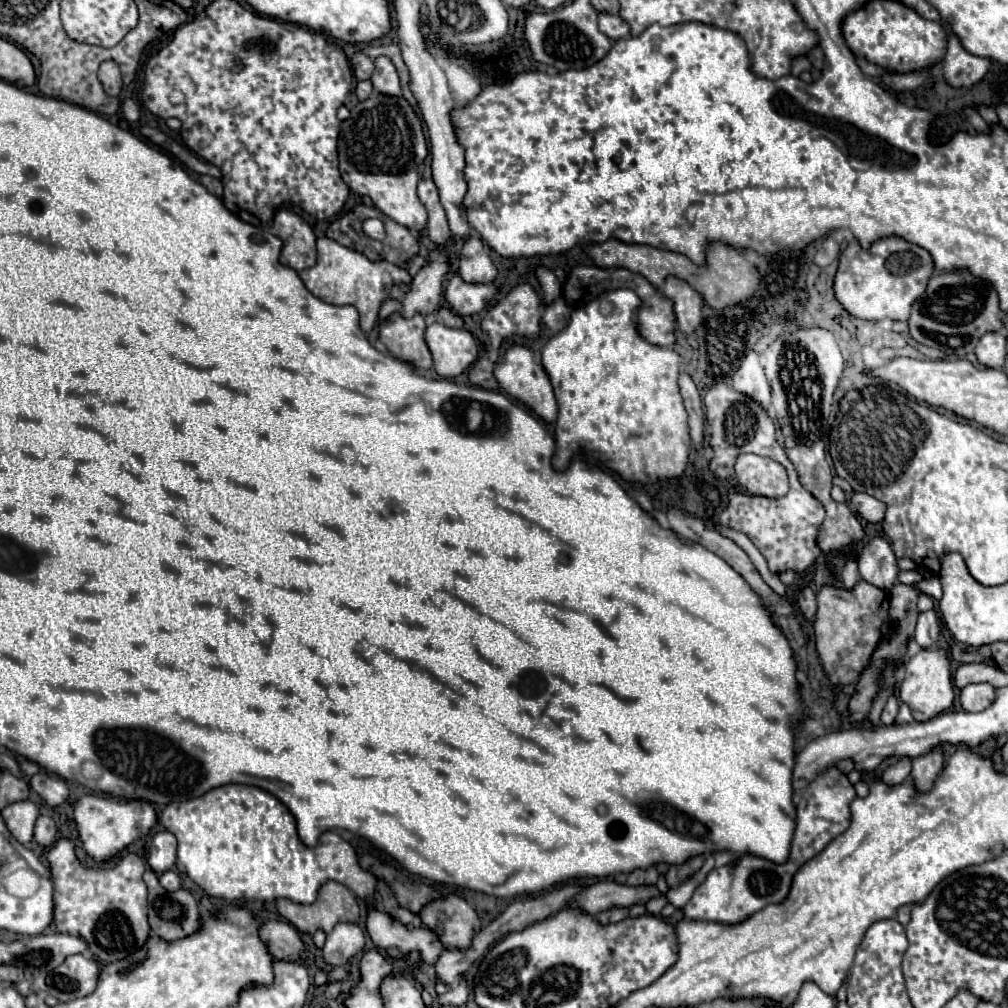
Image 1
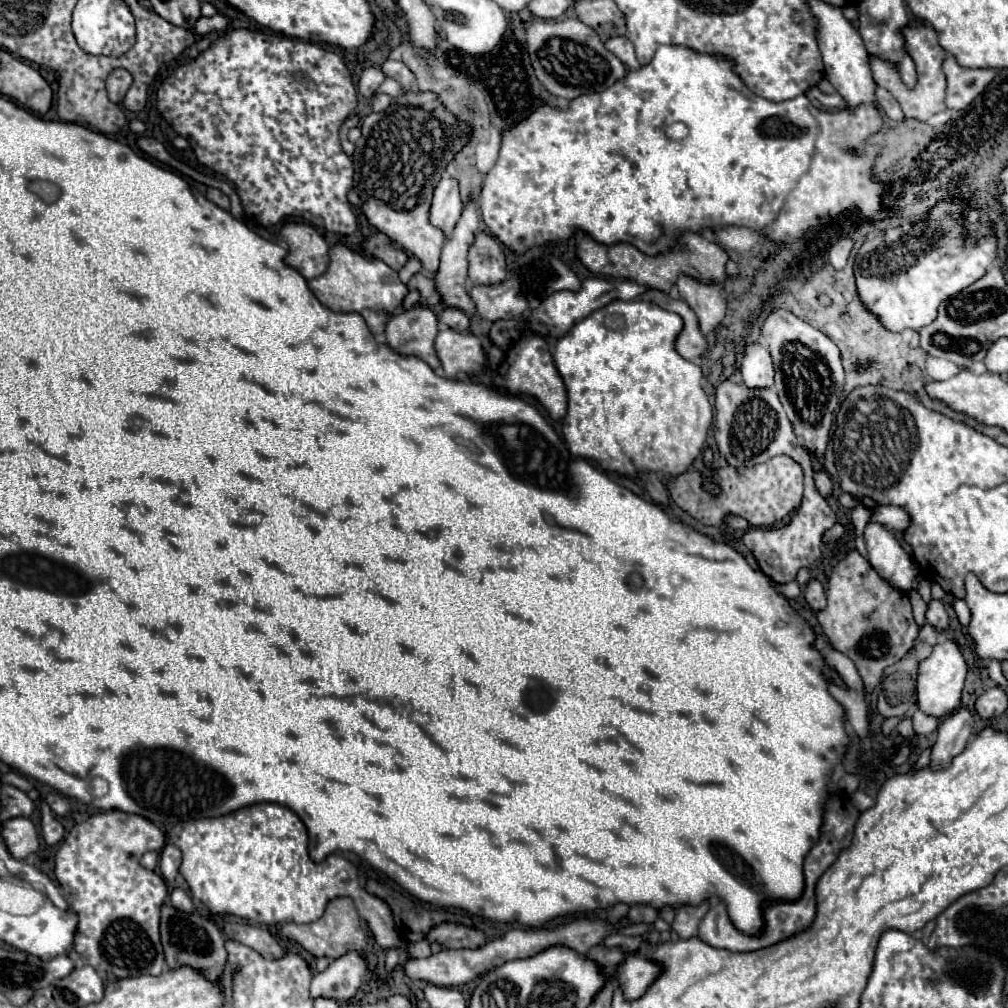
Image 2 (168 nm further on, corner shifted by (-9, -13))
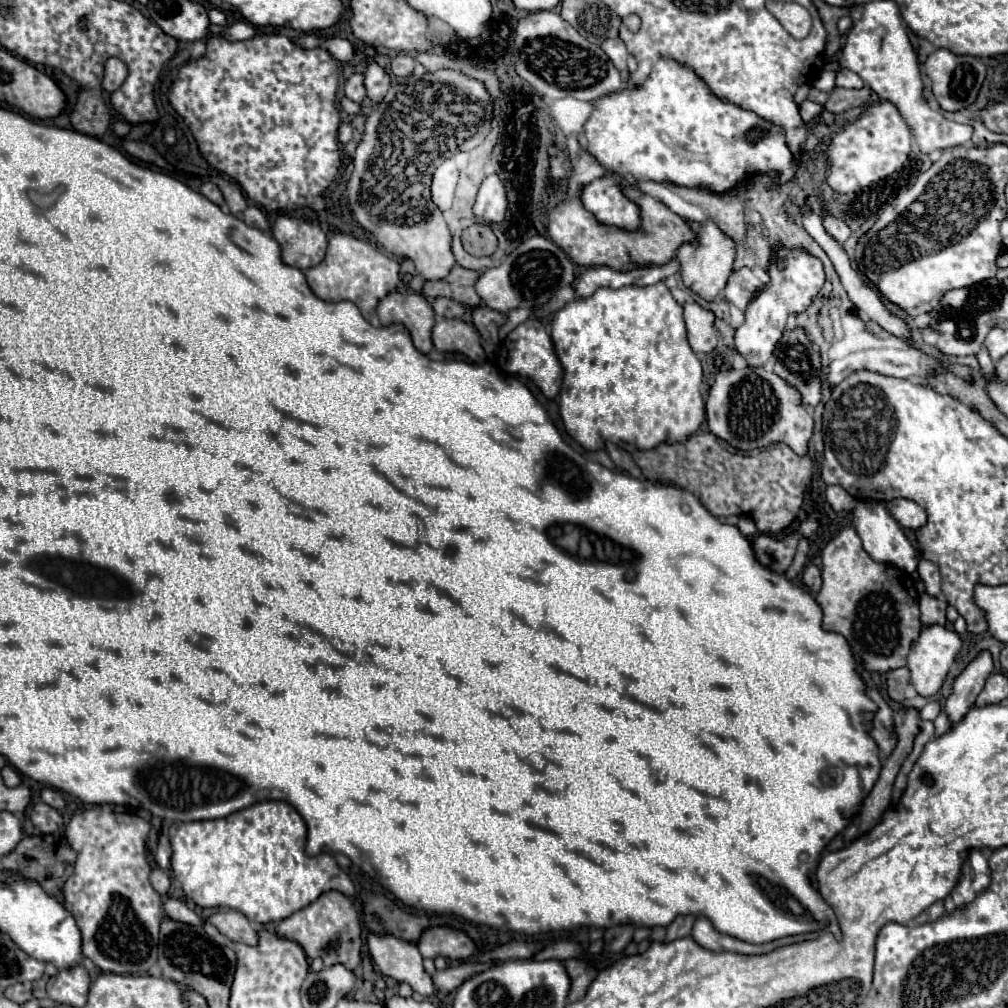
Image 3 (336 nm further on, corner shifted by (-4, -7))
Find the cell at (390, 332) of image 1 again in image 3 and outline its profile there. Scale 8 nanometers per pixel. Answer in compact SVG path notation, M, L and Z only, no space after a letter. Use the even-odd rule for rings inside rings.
M414 291L390 293L378 303L378 317L384 327L392 323L402 323L412 337L414 347L428 355L432 351L432 327L434 327L434 309L432 305Z

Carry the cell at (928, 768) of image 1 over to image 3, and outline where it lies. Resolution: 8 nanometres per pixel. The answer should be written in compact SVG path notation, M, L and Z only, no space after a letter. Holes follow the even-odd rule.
M982 651L954 681L952 695L944 705L944 713L952 723L962 721L966 713L972 709L978 693L984 687L984 681L992 673L992 657L988 651Z

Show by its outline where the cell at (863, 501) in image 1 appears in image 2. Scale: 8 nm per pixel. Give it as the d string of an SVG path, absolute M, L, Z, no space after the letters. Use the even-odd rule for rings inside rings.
M881 505L873 509L871 521L883 523L885 527L891 527L893 531L905 531L909 527L909 513L895 505Z

